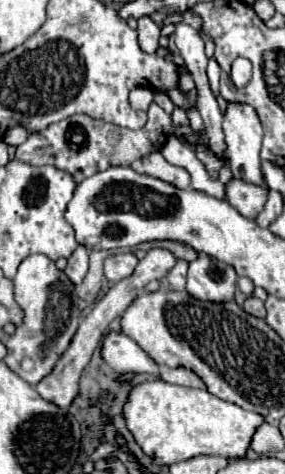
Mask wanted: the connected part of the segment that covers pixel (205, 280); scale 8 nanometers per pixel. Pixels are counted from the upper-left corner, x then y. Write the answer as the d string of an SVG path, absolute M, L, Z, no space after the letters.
M199 255L189 263L187 293L201 299L223 303L231 301L237 287L237 273L231 265L207 255Z

